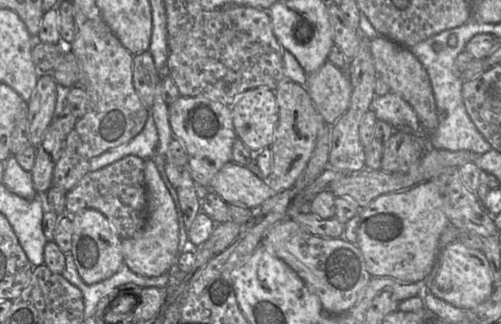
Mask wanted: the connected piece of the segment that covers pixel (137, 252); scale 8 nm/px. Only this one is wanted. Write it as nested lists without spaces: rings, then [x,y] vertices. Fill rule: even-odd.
[[[153,159],[145,160],[148,217],[145,227],[134,237],[121,239],[123,262],[142,277],[158,277],[168,272],[179,245],[179,224],[173,198]]]

